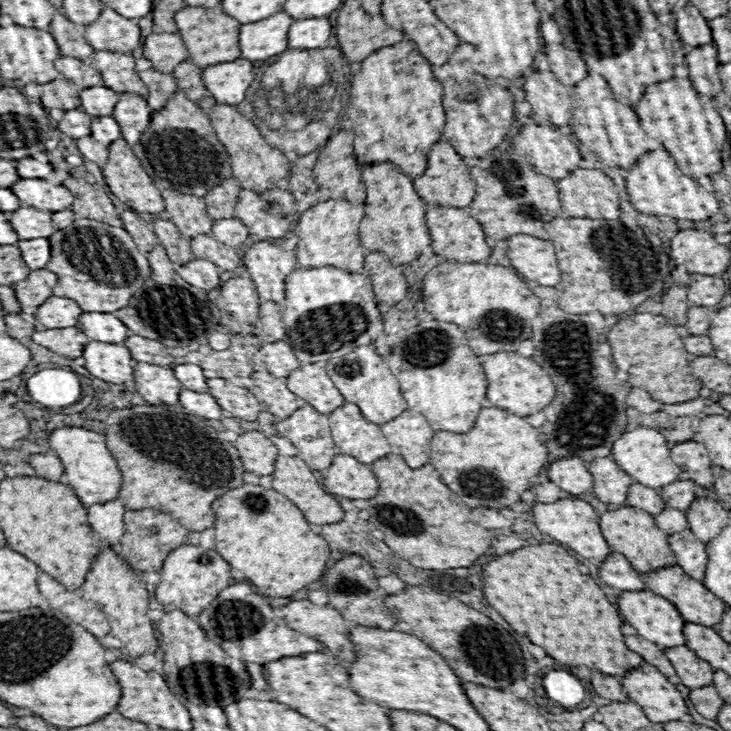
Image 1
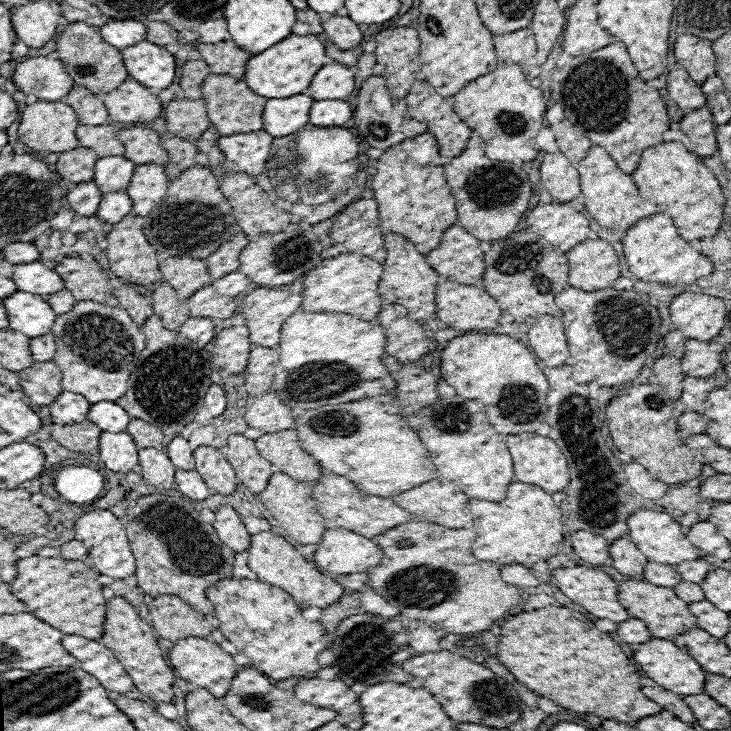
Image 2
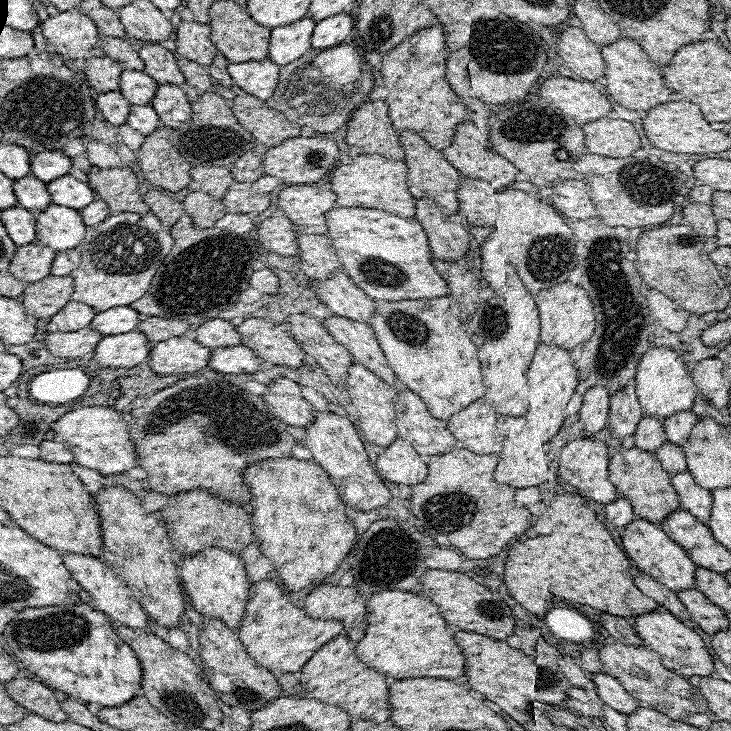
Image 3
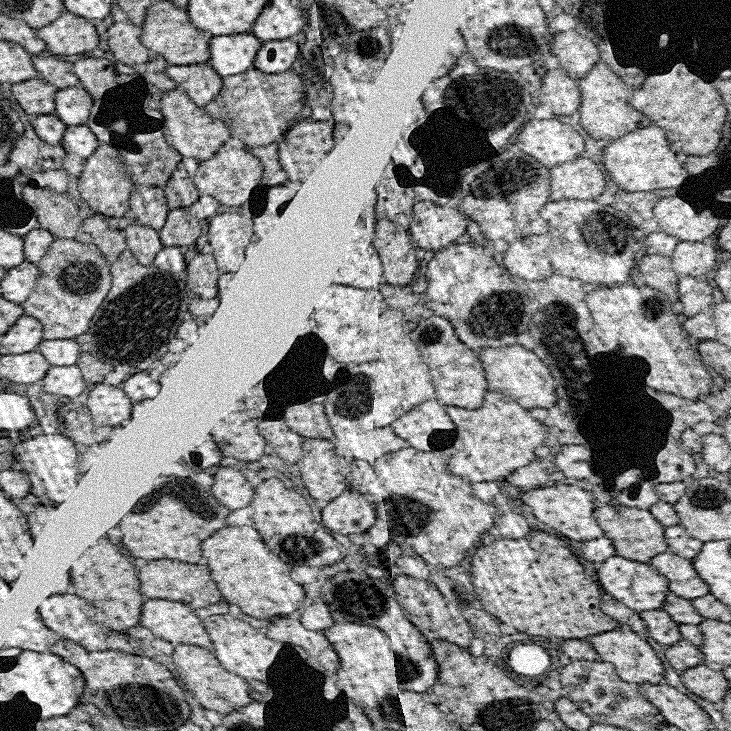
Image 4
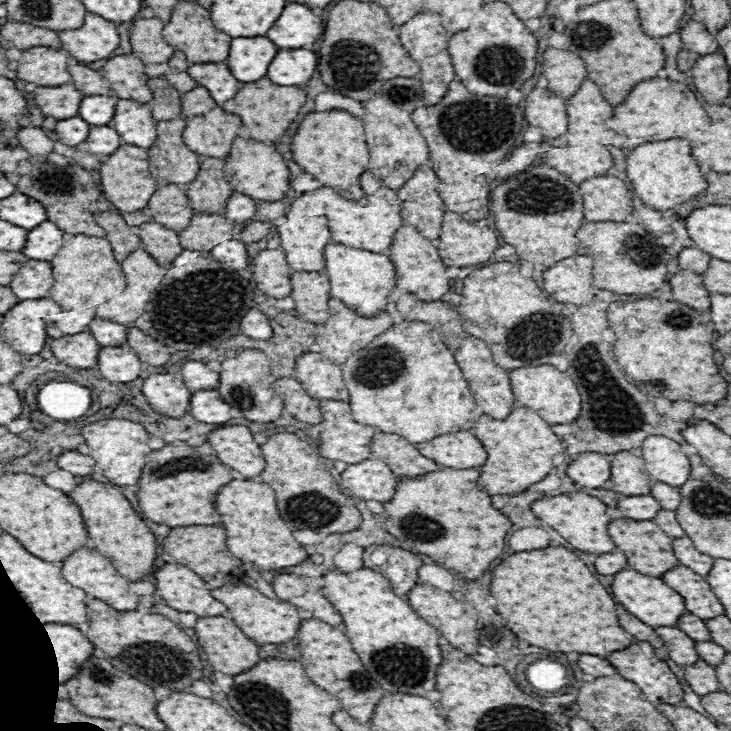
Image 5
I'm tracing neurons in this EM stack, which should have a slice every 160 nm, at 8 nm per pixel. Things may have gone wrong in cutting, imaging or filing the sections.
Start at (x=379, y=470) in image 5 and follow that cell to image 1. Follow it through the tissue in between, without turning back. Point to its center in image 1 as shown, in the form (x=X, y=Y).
(x=349, y=477)

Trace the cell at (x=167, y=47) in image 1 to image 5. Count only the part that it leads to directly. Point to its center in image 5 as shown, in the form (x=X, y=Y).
(x=149, y=48)

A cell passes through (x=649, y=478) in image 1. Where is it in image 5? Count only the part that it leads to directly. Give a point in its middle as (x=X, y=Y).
(x=663, y=458)

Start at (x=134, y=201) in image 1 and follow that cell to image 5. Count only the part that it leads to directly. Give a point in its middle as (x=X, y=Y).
(x=126, y=176)

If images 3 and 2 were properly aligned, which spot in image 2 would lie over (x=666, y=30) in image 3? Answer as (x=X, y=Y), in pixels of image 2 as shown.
(x=625, y=130)

